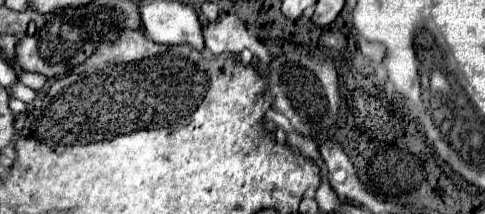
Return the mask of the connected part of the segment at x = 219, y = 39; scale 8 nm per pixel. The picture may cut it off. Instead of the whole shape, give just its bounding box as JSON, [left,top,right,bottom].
[204,16,270,64]

